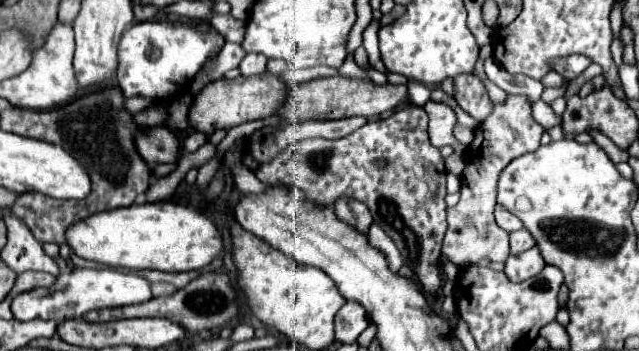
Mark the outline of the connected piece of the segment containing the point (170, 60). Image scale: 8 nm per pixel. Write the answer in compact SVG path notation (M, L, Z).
M153 20L153 22L135 22L127 32L123 32L121 42L119 42L119 68L117 68L117 84L121 86L123 94L127 98L131 96L145 96L145 98L165 98L169 94L175 94L179 88L187 86L195 74L203 68L203 64L213 56L219 54L225 40L223 36L215 30L209 28L207 32L195 30L193 20L185 22L169 22L169 20Z

